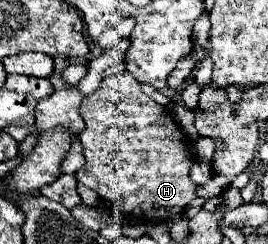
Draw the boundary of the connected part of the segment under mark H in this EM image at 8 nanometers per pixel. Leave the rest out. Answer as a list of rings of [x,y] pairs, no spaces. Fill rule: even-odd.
[[[129,71],[105,77],[99,91],[83,99],[81,117],[85,121],[85,131],[79,135],[79,139],[83,143],[85,165],[75,173],[79,183],[93,189],[99,197],[125,207],[125,211],[133,217],[167,221],[171,219],[171,215],[185,213],[187,203],[197,197],[197,185],[189,179],[189,167],[193,163],[191,147],[179,125],[165,111],[165,107],[157,105],[149,95],[145,95],[141,91],[141,85],[137,83],[137,79],[133,79]]]

